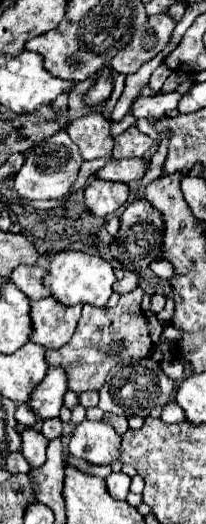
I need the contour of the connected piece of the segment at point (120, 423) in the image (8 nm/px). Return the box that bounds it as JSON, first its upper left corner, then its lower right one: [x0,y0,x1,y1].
[104,414,128,434]

